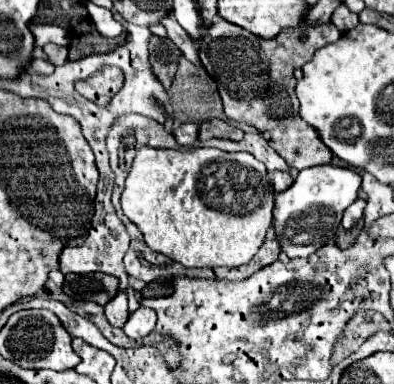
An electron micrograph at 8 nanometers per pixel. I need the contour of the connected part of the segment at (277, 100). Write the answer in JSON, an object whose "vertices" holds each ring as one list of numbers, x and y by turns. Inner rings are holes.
{"vertices":[[217,18,201,38,203,42,199,42,199,58,219,86,227,118,255,126,273,150,297,170,329,164,333,154,323,144,319,132,299,116,299,100,295,94,297,80,293,72,295,68,303,68,313,58,315,50,341,38,341,32,331,22,313,26,305,22,303,18,299,26,287,28,275,38,259,38,241,26]]}

